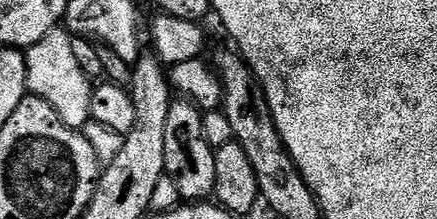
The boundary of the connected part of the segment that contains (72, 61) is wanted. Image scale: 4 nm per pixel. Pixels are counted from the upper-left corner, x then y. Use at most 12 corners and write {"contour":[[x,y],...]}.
{"contour":[[53,28],[25,49],[29,95],[85,129],[91,77],[72,36]]}

